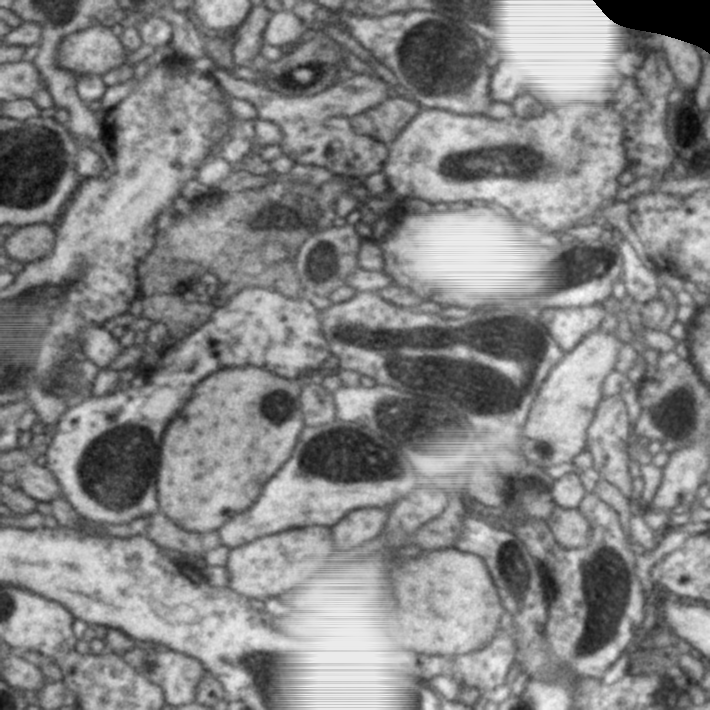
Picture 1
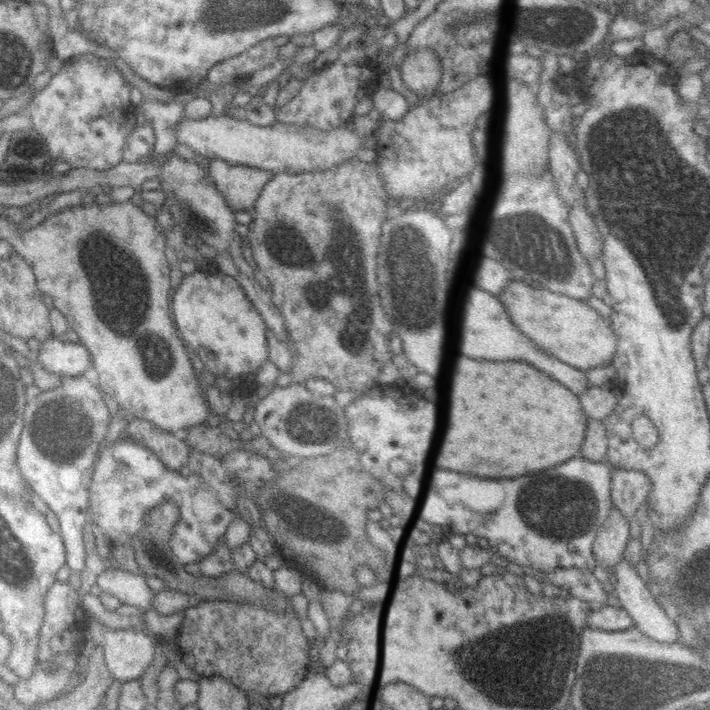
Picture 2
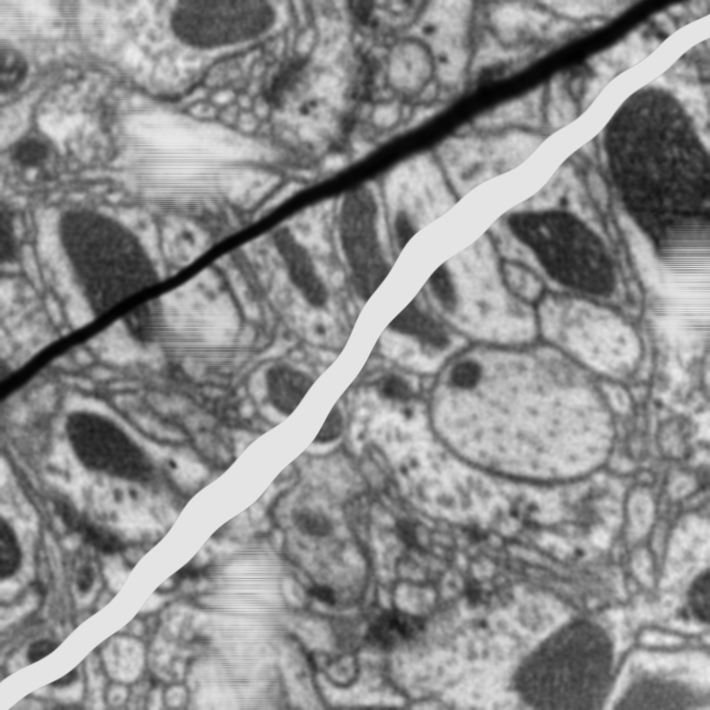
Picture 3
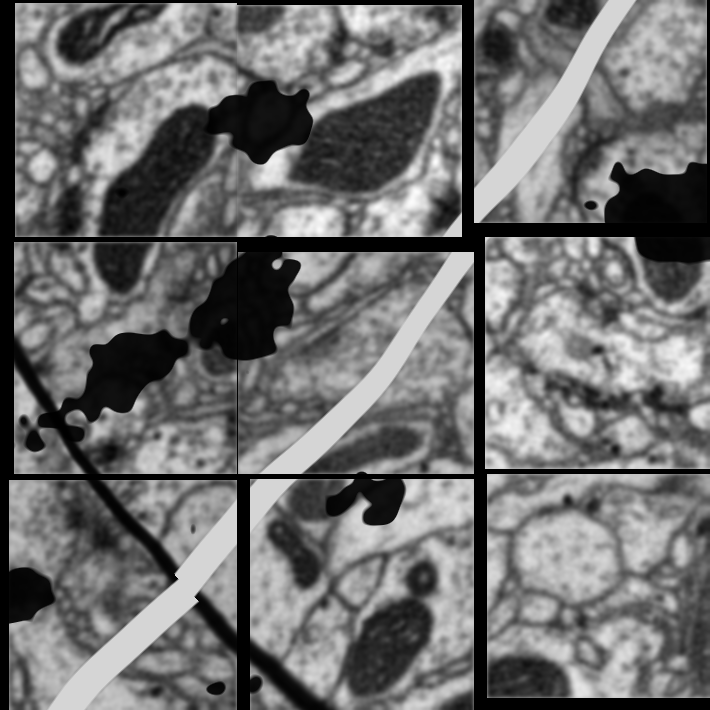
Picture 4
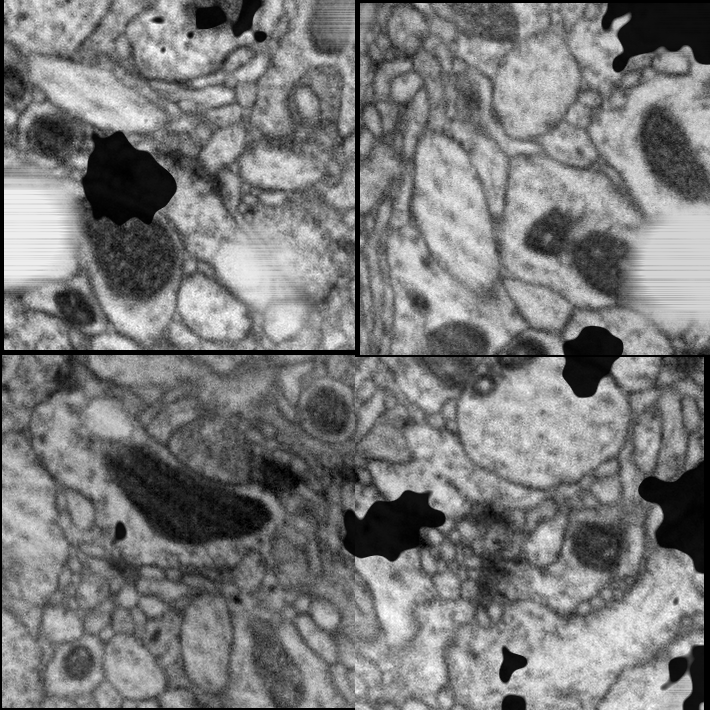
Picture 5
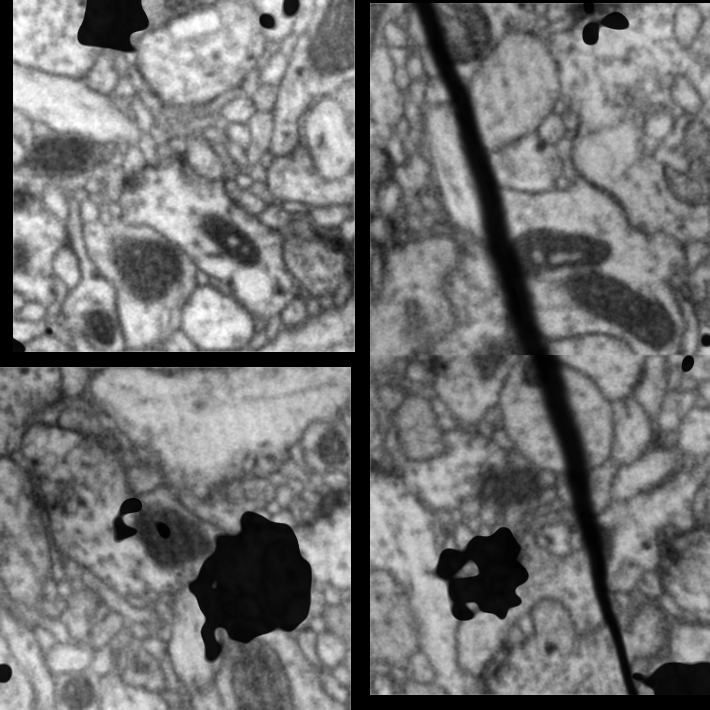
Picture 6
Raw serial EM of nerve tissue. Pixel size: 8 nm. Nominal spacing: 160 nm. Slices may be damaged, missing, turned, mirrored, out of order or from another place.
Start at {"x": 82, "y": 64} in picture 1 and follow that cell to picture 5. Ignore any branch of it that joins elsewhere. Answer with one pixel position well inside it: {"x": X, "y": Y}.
{"x": 206, "y": 635}

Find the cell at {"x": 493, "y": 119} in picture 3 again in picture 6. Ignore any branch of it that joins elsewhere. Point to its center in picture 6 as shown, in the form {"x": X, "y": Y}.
{"x": 514, "y": 90}

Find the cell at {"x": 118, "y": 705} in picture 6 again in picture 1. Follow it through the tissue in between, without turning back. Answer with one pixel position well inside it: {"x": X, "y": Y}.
{"x": 220, "y": 5}

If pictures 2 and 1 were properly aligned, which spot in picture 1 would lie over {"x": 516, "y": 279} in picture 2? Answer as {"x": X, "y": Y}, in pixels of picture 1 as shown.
{"x": 324, "y": 555}

